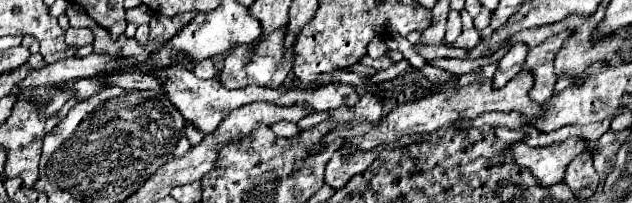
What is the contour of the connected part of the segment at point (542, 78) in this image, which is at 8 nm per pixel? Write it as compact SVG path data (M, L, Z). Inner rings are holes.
M571 31L559 33L543 41L541 45L529 47L523 69L533 75L533 87L529 91L529 97L535 99L537 103L545 103L545 99L551 97L553 87L555 87L555 73L553 73L553 57L561 49L565 37L569 37ZM547 85L547 87L545 87Z

